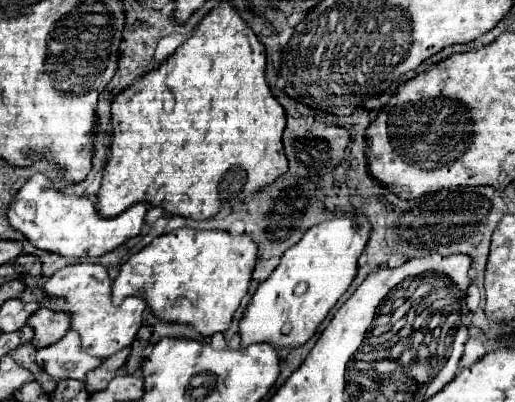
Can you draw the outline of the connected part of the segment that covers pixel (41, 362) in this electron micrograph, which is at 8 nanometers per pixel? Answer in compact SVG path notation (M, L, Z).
M69 330L57 344L37 350L35 362L55 380L83 380L87 372L95 370L101 364L99 358L83 354L79 348L79 334L75 334L75 330Z

